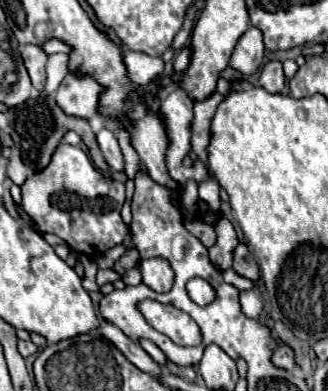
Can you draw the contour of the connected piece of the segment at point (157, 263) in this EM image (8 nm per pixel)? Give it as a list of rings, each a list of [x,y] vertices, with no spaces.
[[[150,258],[140,262],[142,280],[154,292],[168,292],[174,284],[174,272],[164,258]]]

